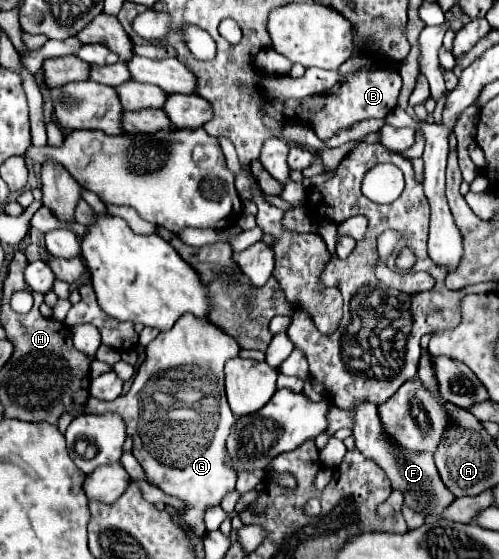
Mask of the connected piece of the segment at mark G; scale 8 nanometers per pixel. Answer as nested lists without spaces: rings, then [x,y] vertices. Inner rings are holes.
[[[183,315],[169,331],[161,331],[147,345],[147,359],[141,363],[133,385],[127,395],[117,397],[115,401],[99,401],[89,397],[91,413],[115,411],[127,423],[127,435],[133,437],[133,455],[145,469],[149,481],[161,491],[175,495],[187,503],[187,509],[181,511],[181,521],[199,537],[205,535],[203,511],[209,505],[219,505],[221,499],[235,489],[235,471],[225,467],[225,441],[235,423],[235,417],[225,399],[223,387],[223,365],[227,359],[239,355],[237,341],[231,335],[225,335],[217,325],[207,319],[197,319],[193,315]]]

